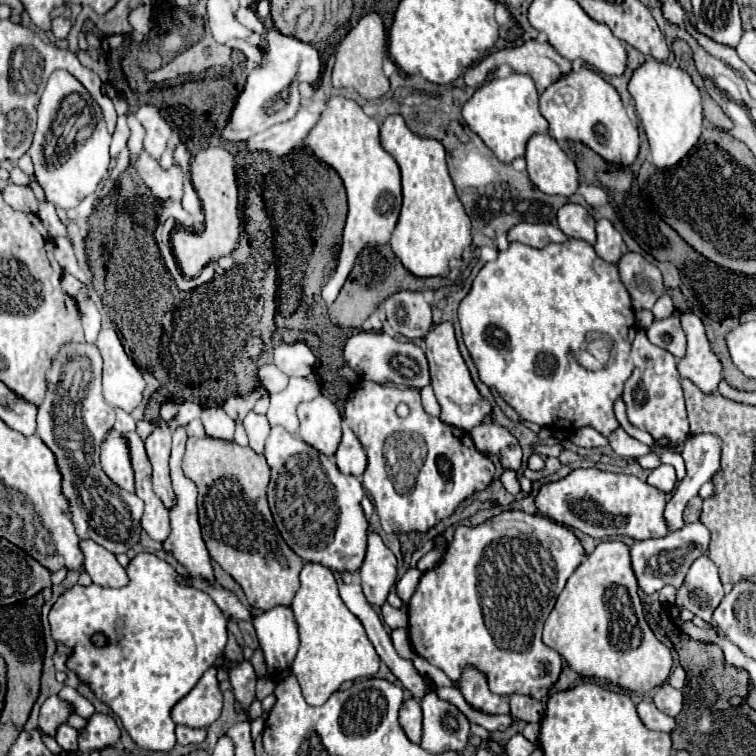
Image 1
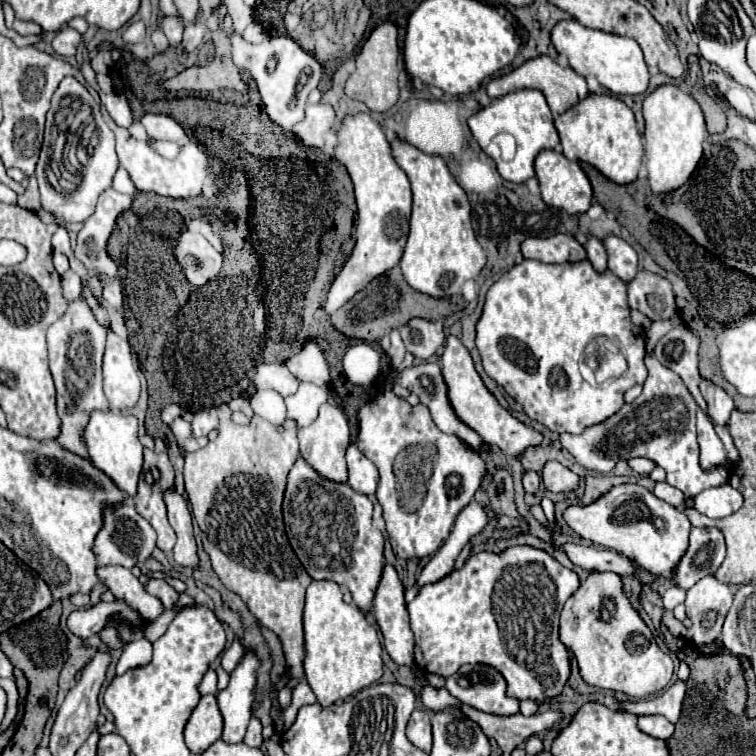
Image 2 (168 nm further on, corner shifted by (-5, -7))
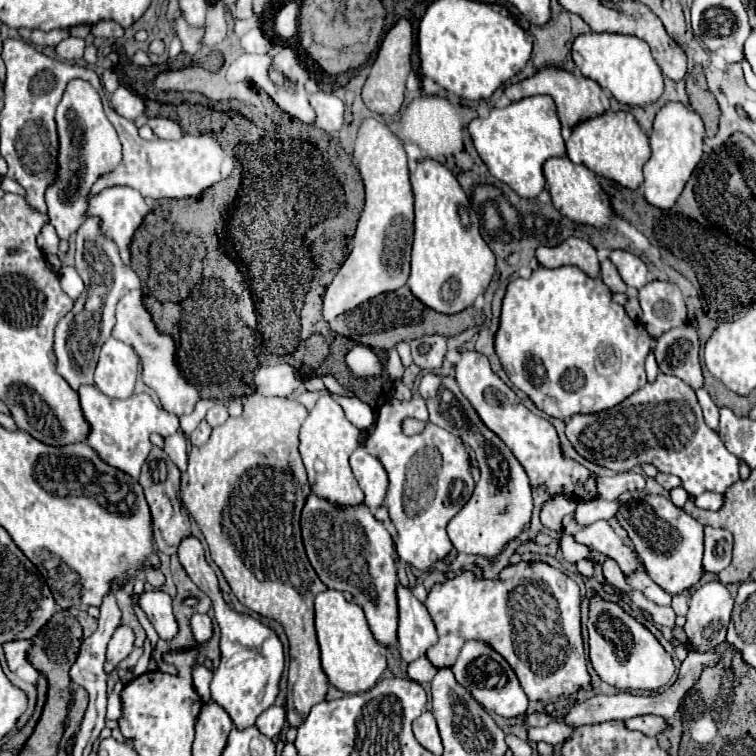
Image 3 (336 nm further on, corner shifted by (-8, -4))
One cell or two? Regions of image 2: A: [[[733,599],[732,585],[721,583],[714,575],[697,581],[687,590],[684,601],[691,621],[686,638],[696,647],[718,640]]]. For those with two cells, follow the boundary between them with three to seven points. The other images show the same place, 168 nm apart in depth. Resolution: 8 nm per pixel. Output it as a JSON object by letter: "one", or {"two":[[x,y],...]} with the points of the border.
{"A":"one"}

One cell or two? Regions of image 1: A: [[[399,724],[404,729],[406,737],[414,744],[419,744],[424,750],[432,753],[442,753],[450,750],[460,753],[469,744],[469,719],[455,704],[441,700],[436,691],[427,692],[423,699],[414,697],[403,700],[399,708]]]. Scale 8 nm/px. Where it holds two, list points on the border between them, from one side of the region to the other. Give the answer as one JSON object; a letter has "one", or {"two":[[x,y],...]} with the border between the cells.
{"A":{"two":[[419,699],[422,713],[420,744]]}}

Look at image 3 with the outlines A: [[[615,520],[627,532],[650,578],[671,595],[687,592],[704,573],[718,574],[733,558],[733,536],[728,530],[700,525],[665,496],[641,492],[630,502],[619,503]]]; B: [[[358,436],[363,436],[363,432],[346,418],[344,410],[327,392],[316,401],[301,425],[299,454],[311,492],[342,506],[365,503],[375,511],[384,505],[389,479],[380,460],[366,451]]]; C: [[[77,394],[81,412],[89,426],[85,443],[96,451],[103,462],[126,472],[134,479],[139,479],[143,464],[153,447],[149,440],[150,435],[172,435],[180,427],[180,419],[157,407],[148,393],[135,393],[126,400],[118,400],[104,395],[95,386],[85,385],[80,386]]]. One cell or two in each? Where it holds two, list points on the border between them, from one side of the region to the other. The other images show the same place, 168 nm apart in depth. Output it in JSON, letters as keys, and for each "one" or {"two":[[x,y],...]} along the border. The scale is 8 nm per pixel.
{"A":{"two":[[705,525],[702,528],[703,549],[700,557],[700,566],[704,572]]},"B":{"two":[[360,442],[349,455],[348,463],[363,493],[363,502]]},"C":"one"}

